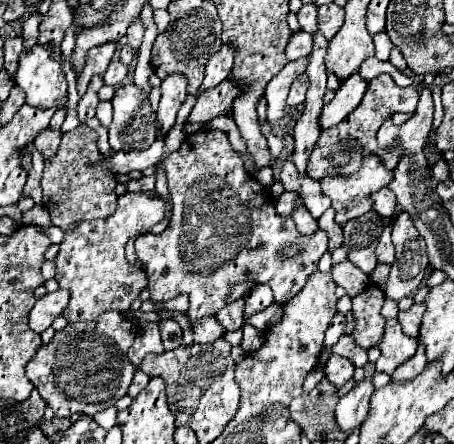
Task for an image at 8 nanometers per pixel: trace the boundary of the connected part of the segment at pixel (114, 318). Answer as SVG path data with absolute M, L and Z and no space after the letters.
M105 312L93 322L75 322L67 324L63 330L59 330L49 344L43 344L37 352L37 356L27 364L27 378L33 382L33 386L39 390L47 406L55 410L57 418L69 418L75 412L81 414L97 414L113 406L119 398L127 394L127 388L133 380L135 366L127 358L127 350L137 338L141 326L135 320L129 320L121 312Z

